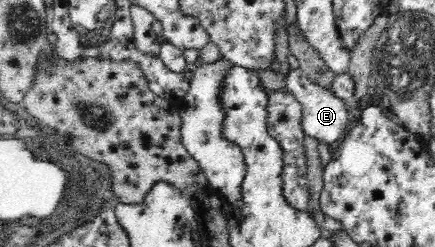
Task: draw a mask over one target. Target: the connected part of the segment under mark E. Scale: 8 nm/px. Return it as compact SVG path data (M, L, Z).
M301 69L291 70L288 73L287 85L290 95L302 105L305 134L316 138L319 143L327 143L332 146L338 143L338 139L344 139L345 129L349 123L349 109L343 98L337 96L331 87L313 82L307 74L301 72Z

